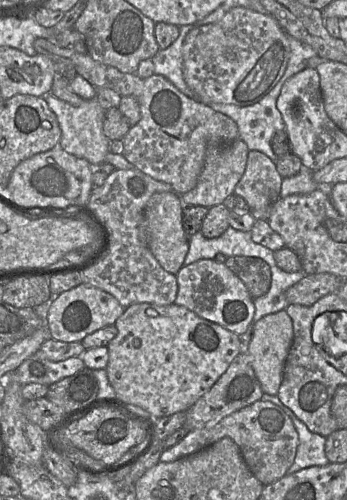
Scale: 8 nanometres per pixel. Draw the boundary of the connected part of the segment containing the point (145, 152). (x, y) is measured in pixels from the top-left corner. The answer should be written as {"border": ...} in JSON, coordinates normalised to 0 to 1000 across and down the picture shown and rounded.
{"border":[[[130,76],[104,78],[98,96],[107,106],[144,114],[156,126],[205,130],[222,148],[274,176],[314,176],[346,192],[380,192],[395,198],[406,238],[375,254],[352,278],[354,312],[389,336],[441,358],[490,368],[513,390],[565,372],[599,296],[651,292],[689,278],[686,254],[671,238],[539,194],[464,150],[444,146],[409,158],[395,148],[357,146],[288,126],[256,106],[228,106],[210,94],[173,94]]]}

